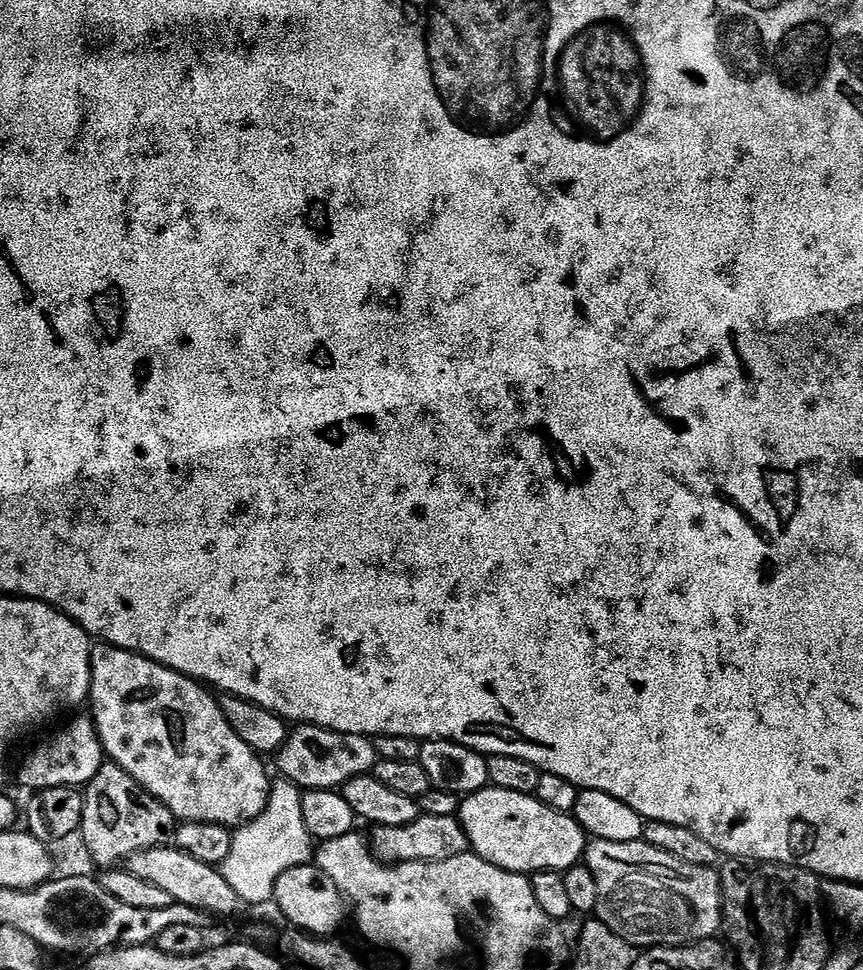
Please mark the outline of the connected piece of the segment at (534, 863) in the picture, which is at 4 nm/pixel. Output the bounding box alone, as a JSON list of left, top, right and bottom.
[458,786,586,874]

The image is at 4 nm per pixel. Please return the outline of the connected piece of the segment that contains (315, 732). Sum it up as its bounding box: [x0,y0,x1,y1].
[274,724,377,790]

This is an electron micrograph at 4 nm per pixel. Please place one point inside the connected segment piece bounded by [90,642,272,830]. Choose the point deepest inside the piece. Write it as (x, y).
(163, 728)

